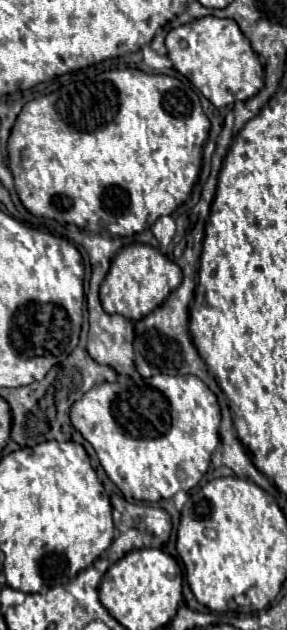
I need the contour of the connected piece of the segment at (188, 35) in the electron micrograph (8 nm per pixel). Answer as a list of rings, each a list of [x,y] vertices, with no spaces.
[[[204,16],[172,28],[166,36],[166,48],[174,68],[218,108],[230,106],[236,100],[246,102],[264,86],[264,68],[258,54],[252,50],[250,40],[240,32],[234,20]]]

